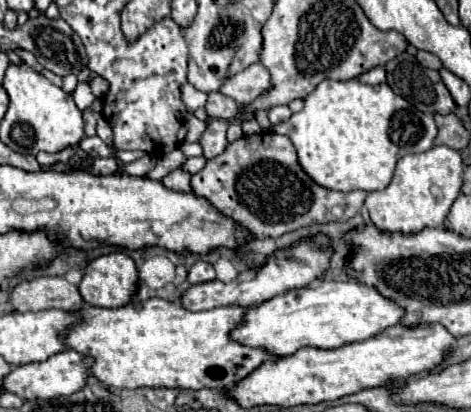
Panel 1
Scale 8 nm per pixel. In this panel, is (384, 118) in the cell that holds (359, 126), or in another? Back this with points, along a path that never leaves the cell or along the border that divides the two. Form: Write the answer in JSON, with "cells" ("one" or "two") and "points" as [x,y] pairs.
{"cells":"one","points":[[374,129]]}

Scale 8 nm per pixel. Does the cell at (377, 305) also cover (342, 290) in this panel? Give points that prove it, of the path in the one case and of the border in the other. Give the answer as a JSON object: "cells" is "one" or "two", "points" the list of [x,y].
{"cells":"one","points":[[362,297]]}

